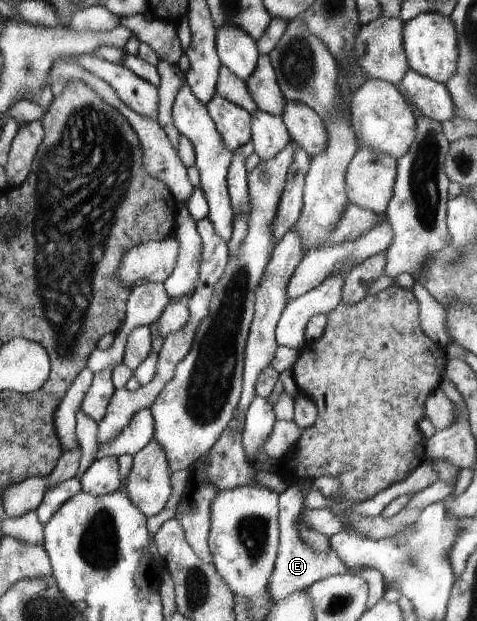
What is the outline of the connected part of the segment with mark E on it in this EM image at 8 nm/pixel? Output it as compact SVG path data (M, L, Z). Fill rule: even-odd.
M288 486L279 494L279 549L276 557L275 578L268 583L270 599L276 603L291 593L296 593L310 587L316 581L338 574L352 574L346 565L336 557L336 551L328 548L324 553L314 551L308 543L302 541L301 531L296 527L296 521L302 511L302 495L296 487Z

